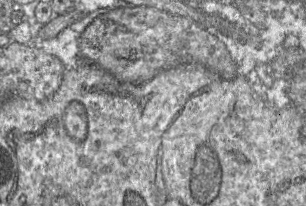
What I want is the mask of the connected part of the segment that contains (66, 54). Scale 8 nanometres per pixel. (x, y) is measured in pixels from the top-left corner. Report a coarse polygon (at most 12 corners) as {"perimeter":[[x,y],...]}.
{"perimeter":[[71,25],[55,38],[30,44],[58,58],[66,69],[81,62],[81,34]]}

